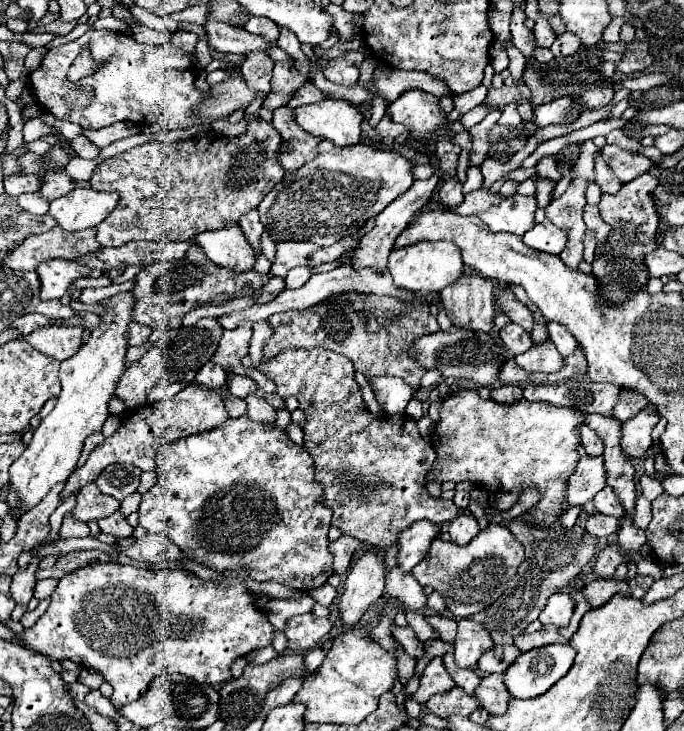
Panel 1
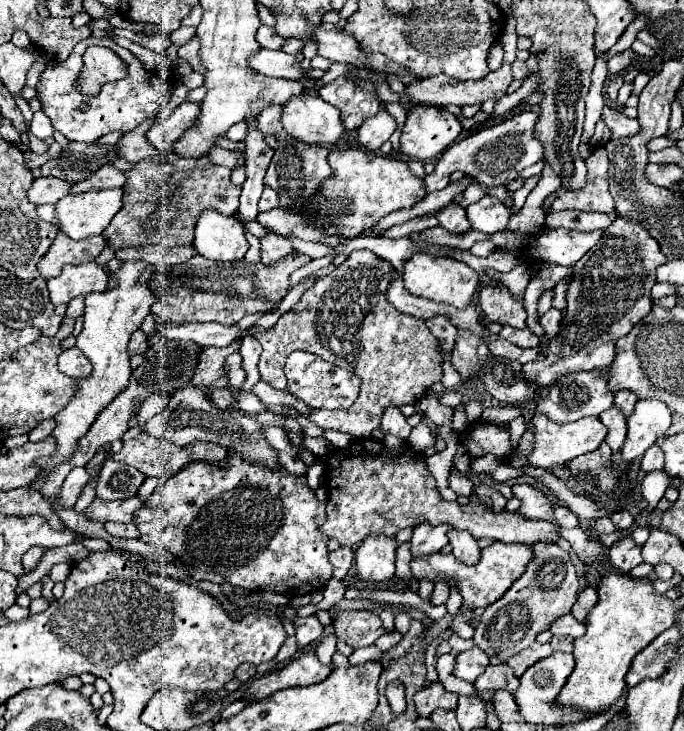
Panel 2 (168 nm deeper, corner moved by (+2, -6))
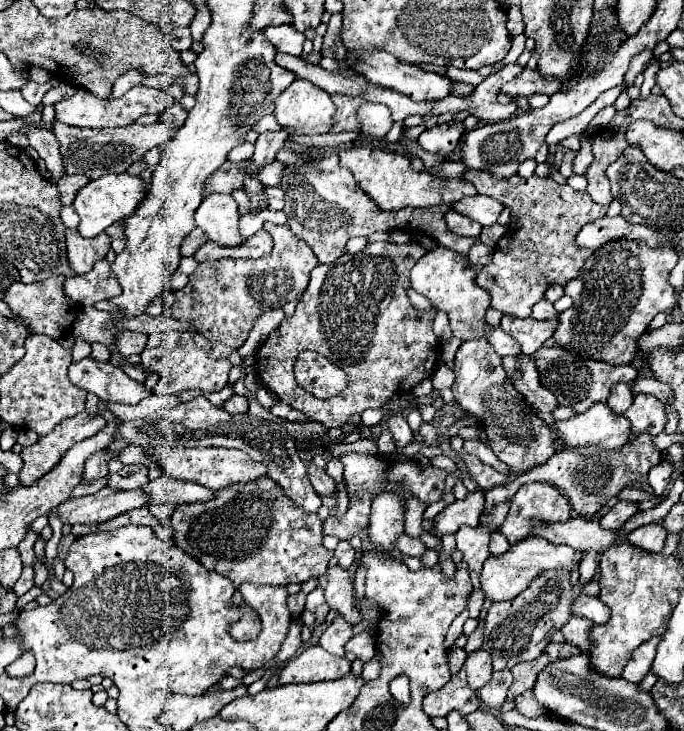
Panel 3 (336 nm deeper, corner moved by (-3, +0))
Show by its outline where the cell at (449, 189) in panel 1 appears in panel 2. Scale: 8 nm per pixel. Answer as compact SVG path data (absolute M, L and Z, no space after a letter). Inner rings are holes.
M452 201L446 207L442 207L436 213L436 217L438 217L440 225L444 229L448 229L450 233L466 233L470 229L468 219L466 219L466 209L460 203L456 203L456 201Z

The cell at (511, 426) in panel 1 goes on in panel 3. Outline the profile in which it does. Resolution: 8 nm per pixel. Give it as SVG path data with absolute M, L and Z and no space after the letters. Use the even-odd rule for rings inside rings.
M595 403L585 413L579 413L567 421L557 421L557 429L565 437L563 445L571 445L571 447L603 445L609 449L617 449L617 447L623 447L631 437L631 423L623 415L615 413L607 403Z

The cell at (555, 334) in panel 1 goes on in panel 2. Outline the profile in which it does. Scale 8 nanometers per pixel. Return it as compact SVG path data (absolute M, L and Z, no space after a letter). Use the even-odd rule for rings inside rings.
M550 309L542 319L540 319L540 325L544 327L548 339L554 339L560 331L560 321L562 321L562 313L558 309Z

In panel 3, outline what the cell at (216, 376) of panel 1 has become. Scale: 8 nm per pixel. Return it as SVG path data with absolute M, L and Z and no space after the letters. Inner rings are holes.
M233 395L227 403L225 403L225 411L231 413L231 415L237 415L237 413L247 413L249 409L249 403L245 397L239 397L239 395Z

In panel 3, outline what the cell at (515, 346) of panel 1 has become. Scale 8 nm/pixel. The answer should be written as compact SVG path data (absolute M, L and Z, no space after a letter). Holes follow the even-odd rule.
M505 315L501 319L501 329L521 343L525 355L533 355L555 333L557 325L559 325L559 317L537 321L533 317L519 319L519 317Z

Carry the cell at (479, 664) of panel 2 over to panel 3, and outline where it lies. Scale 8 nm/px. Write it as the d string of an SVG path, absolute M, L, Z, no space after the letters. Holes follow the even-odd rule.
M483 649L473 651L473 653L467 657L467 661L465 661L465 669L467 669L469 687L471 687L473 691L477 691L477 689L483 687L485 683L489 683L491 673L493 673L489 653L483 651Z

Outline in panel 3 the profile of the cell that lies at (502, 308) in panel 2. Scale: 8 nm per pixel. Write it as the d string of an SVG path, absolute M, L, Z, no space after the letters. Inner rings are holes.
M467 169L463 173L463 177L467 181L471 181L477 189L477 193L481 195L489 195L493 199L497 199L499 203L503 203L505 207L511 209L511 217L517 219L517 225L507 229L507 233L497 241L497 247L493 251L493 259L489 265L485 265L481 269L481 273L477 275L477 285L487 289L491 293L491 307L505 313L505 315L513 315L513 317L529 317L531 315L531 307L541 301L545 297L545 291L553 285L567 285L569 281L573 281L579 275L579 267L585 265L585 261L589 259L589 255L593 255L593 249L583 249L575 245L575 237L581 231L583 225L603 217L607 213L607 207L597 205L587 191L573 191L569 185L559 185L555 183L551 177L543 179L537 175L531 175L527 179L515 175L515 177L505 177L505 179L497 179L493 177L489 171L477 171L477 169Z

